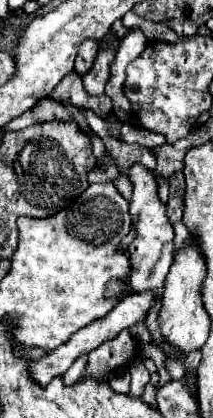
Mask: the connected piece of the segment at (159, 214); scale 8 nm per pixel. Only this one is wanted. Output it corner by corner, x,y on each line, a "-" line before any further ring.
134,163
132,167
128,167
128,179
132,181
132,199
130,199
130,217
132,217
132,227
136,231
134,241
128,247
128,255
130,255
130,263
132,263
132,275
130,275
130,285
136,293
140,291
154,291
156,299
152,303
152,307
148,309
146,317
144,317
144,325
148,327
152,341
172,359
180,359
184,357
182,353
174,351
174,347
170,347
170,343
164,339
164,335
160,333
160,323
158,323
158,311
160,311
160,303
162,303
162,293
164,293
164,279
168,275
168,269
172,265
172,255
174,255
174,227
168,221
166,215
166,203
158,197
158,183
156,177
150,169
146,169
142,163

